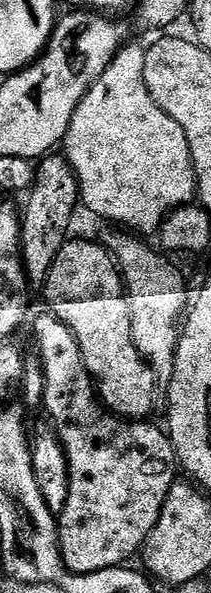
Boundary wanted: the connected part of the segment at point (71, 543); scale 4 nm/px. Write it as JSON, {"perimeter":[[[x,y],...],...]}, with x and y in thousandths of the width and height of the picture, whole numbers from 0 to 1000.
{"perimeter":[[[209,526],[166,543],[156,553],[166,560],[166,573],[175,577],[171,592],[199,610],[209,648],[209,693],[232,698],[227,710],[256,722],[256,730],[289,745],[289,752],[308,757],[308,767],[322,769],[327,786],[327,835],[318,836],[318,850],[308,862],[280,868],[280,899],[289,902],[289,943],[308,946],[308,960],[332,961],[346,968],[427,968],[431,965],[469,965],[507,958],[545,958],[550,954],[592,954],[607,941],[664,936],[668,924],[682,921],[697,904],[716,904],[716,897],[735,890],[735,884],[754,877],[754,863],[773,863],[773,850],[791,843],[791,830],[810,830],[825,813],[848,806],[848,781],[839,764],[820,754],[796,730],[777,723],[763,725],[744,718],[720,718],[706,708],[597,708],[540,702],[469,676],[469,666],[445,653],[441,637],[412,627],[412,621],[393,614],[393,594],[374,594],[374,573],[336,560],[336,553],[318,553],[318,546],[299,546],[299,540],[280,540],[242,526]]]}

